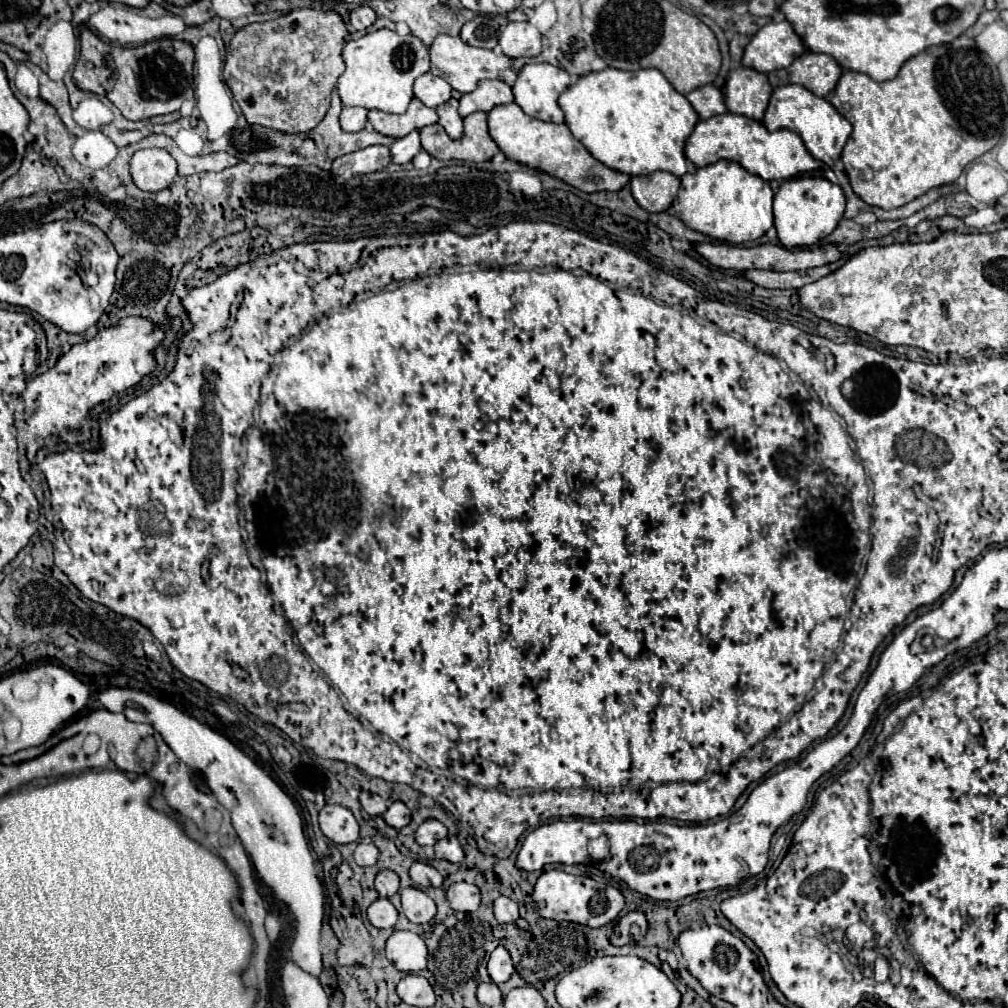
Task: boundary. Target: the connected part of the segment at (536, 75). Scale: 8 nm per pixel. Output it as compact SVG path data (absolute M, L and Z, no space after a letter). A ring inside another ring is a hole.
M549 63L525 65L513 85L515 103L535 119L565 123L565 115L557 99L569 85L571 75L559 67Z

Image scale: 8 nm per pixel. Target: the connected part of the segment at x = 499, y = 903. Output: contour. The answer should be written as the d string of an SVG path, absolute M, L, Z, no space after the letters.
M499 897L495 899L495 919L499 923L515 923L519 919L519 909L517 903L511 901L509 897Z

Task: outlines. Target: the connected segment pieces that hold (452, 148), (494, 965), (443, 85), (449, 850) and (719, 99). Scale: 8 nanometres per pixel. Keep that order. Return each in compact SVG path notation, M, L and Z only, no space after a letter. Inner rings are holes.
M477 111L463 119L465 131L461 139L449 139L445 129L435 123L423 127L421 145L435 159L459 159L459 161L489 161L499 153L497 143L489 135L487 115Z
M497 947L491 957L489 957L489 963L487 963L487 969L489 969L489 975L495 983L505 983L509 981L509 977L513 975L513 965L511 965L511 957L509 953L505 951L505 947Z
M425 73L415 79L413 93L427 107L439 107L451 99L451 85L433 73Z
M449 835L449 837L435 843L435 857L447 859L451 863L461 863L463 861L463 847L455 835Z
M705 85L687 95L689 103L695 107L699 119L711 119L713 115L727 113L723 93L715 85Z

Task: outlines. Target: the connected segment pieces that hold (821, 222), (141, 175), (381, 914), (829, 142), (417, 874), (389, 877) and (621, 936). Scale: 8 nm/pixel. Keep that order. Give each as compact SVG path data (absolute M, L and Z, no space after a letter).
M797 177L785 181L775 199L773 199L773 213L775 213L775 229L783 247L809 247L819 243L827 237L839 223L845 211L845 195L839 185L823 179L823 177Z
M141 149L131 157L131 177L141 191L157 193L177 179L177 163L165 149Z
M377 899L369 909L367 909L367 919L373 927L377 929L393 929L397 923L397 909L389 899Z
M785 85L773 91L769 107L763 117L763 125L769 131L789 129L789 131L799 133L809 153L815 159L823 161L825 165L833 165L841 157L841 151L851 135L851 123L843 115L839 115L839 111L829 101L813 95L809 89L801 85Z
M415 861L409 869L409 875L413 879L413 885L421 887L421 889L427 889L427 887L441 887L443 885L443 877L441 873L429 865L429 863L421 863L421 861Z
M381 871L375 877L375 889L379 893L379 897L391 897L395 893L399 893L399 877L393 871Z
M631 911L627 915L623 915L617 925L613 927L613 933L609 937L609 941L615 947L623 947L629 943L637 943L639 939L643 939L647 933L647 919L641 911Z

